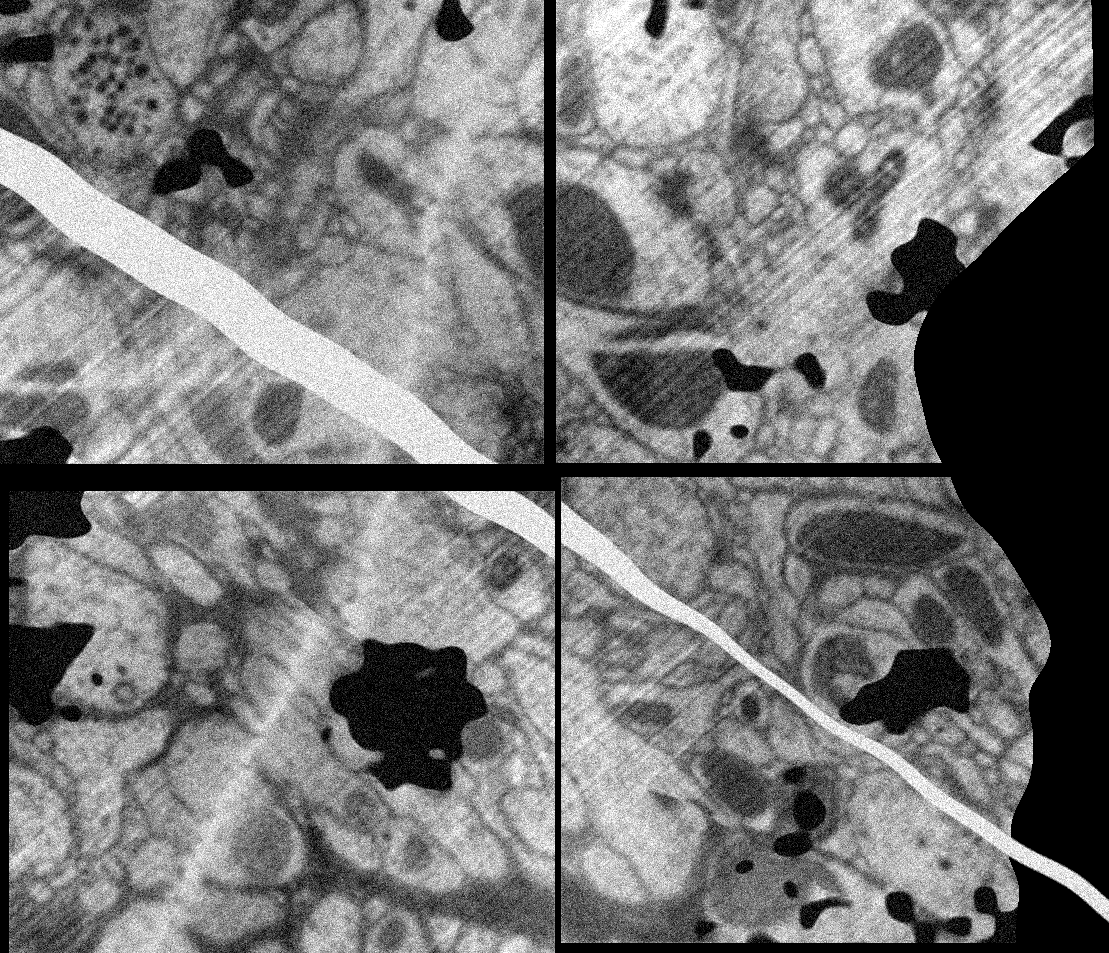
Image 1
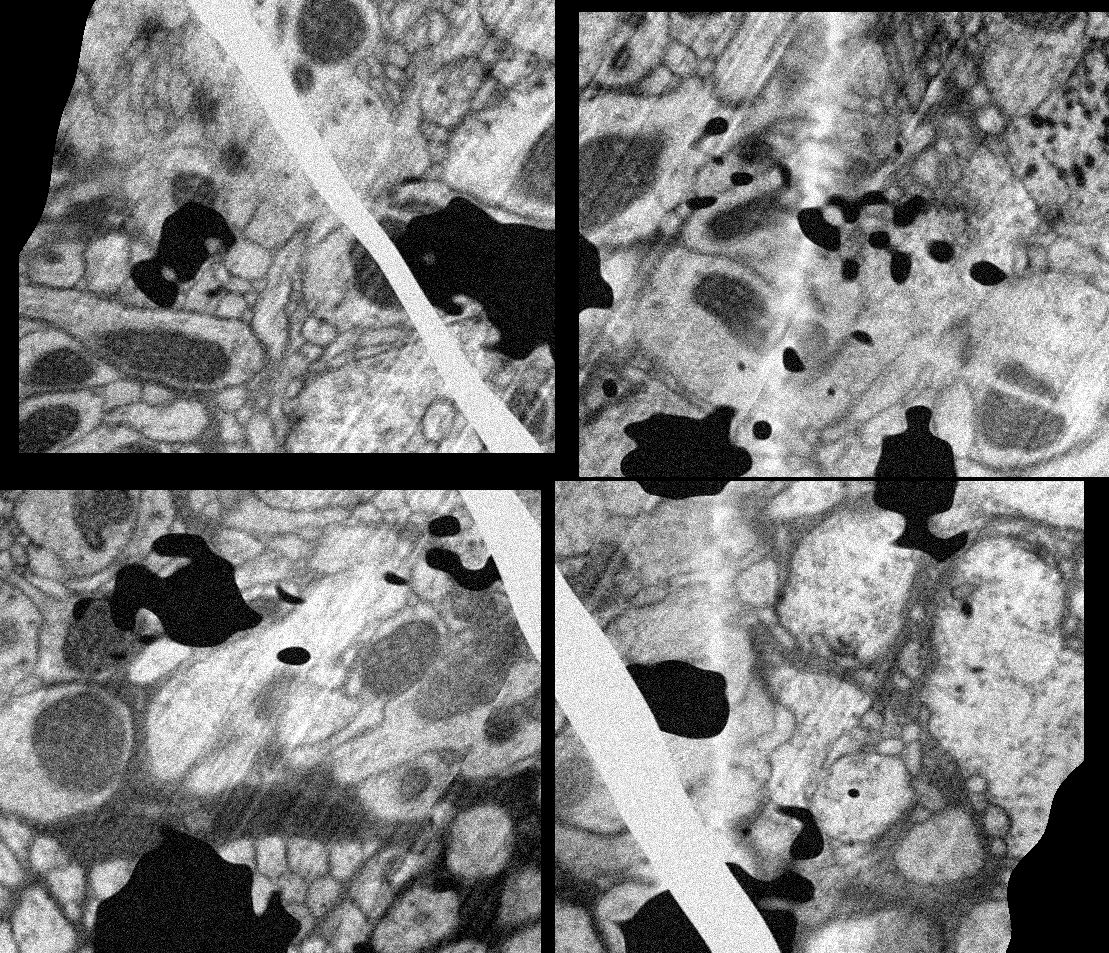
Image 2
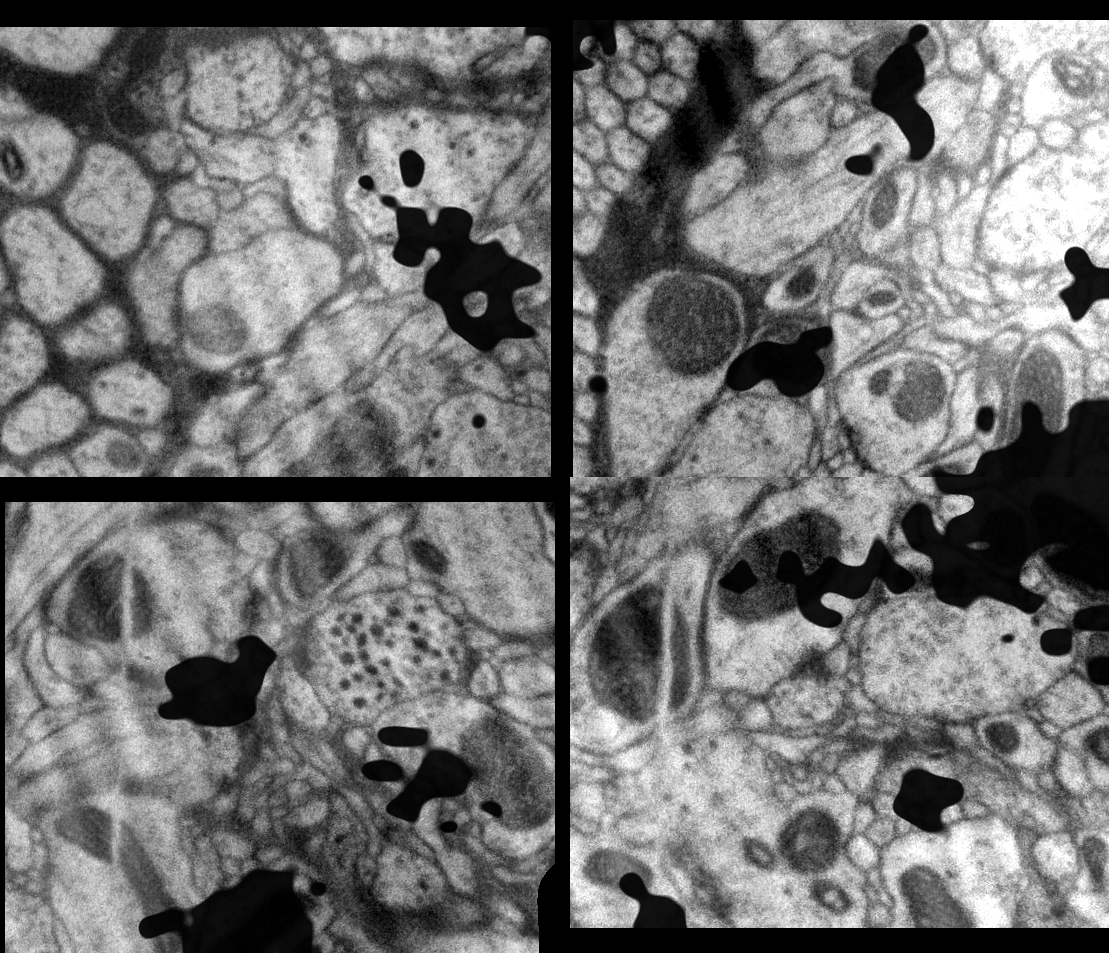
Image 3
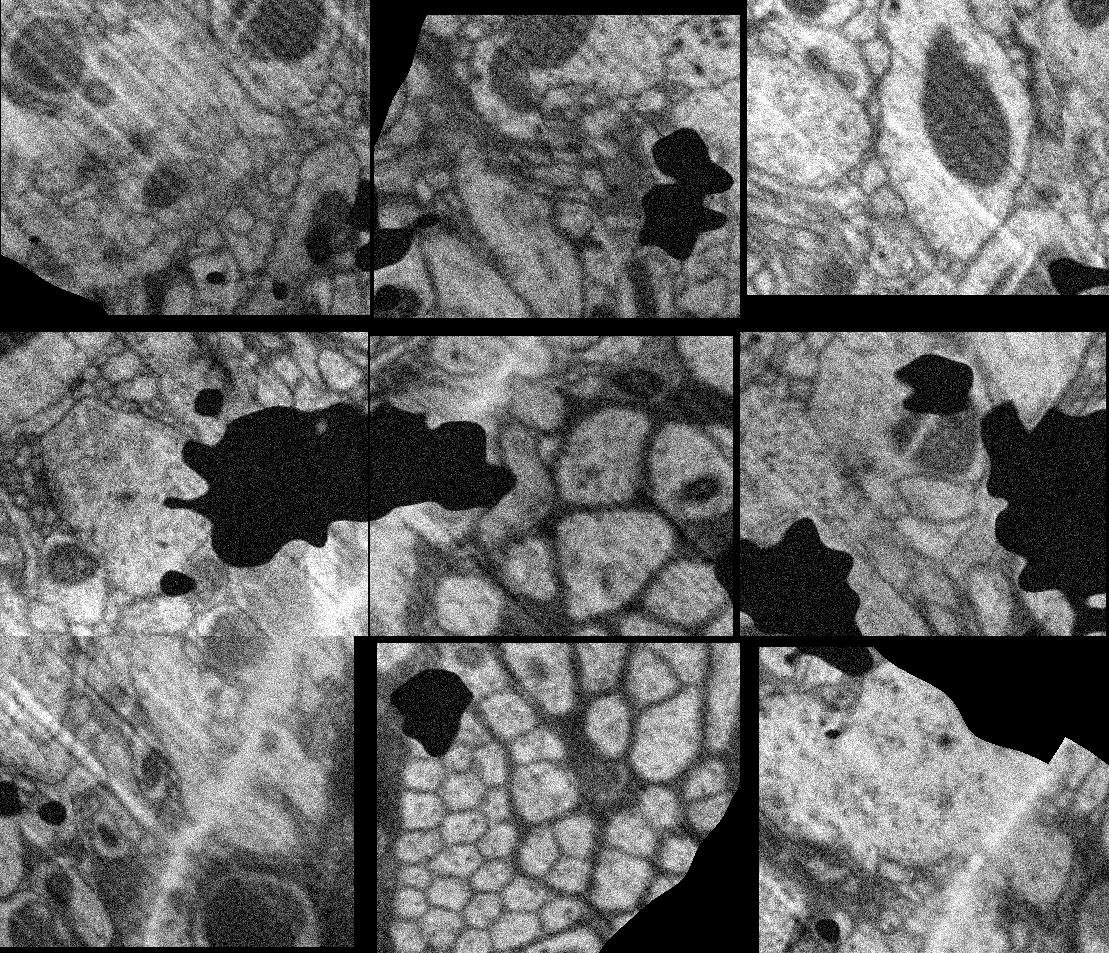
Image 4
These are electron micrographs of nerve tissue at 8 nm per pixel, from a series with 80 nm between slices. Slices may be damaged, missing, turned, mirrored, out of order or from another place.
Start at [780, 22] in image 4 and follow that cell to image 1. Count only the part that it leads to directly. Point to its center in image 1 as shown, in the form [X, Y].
[560, 89]

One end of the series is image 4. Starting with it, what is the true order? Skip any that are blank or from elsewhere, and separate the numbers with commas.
4, 2, 3, 1

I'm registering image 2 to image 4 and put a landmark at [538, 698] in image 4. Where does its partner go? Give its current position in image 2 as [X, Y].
[386, 912]

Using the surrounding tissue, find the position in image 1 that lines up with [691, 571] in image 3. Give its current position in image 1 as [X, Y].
[581, 326]

